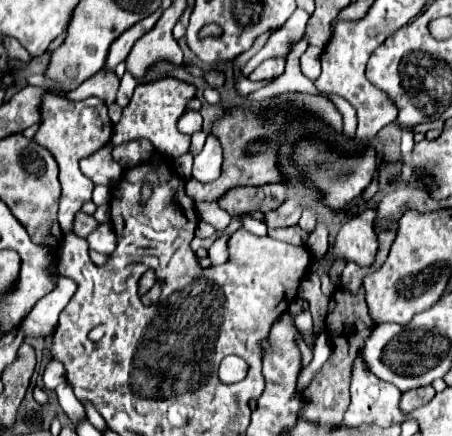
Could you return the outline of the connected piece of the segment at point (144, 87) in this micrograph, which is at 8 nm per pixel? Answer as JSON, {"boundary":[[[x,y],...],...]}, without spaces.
{"boundary":[[[164,76],[154,82],[140,82],[132,94],[132,100],[124,108],[120,122],[114,126],[112,144],[124,144],[130,140],[148,138],[156,146],[156,150],[162,152],[170,160],[176,160],[178,156],[186,154],[192,138],[178,132],[176,120],[184,112],[188,100],[194,98],[194,94],[196,94],[194,84],[188,84],[188,82],[172,78],[172,76]]]}

